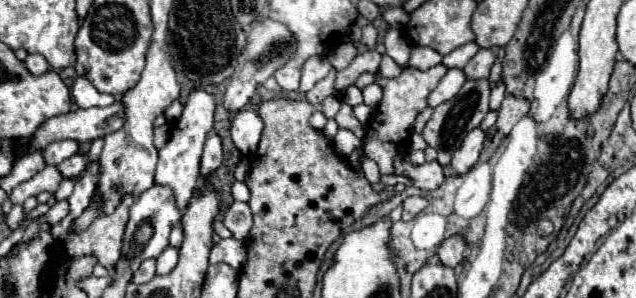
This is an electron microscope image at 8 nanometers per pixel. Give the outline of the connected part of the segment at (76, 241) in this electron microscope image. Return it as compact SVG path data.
M125 196L115 214L99 216L87 230L79 234L69 234L61 244L65 256L75 258L75 254L91 254L97 258L99 264L113 270L115 262L121 256L121 238L129 218L129 206L133 202L135 200L131 196Z

